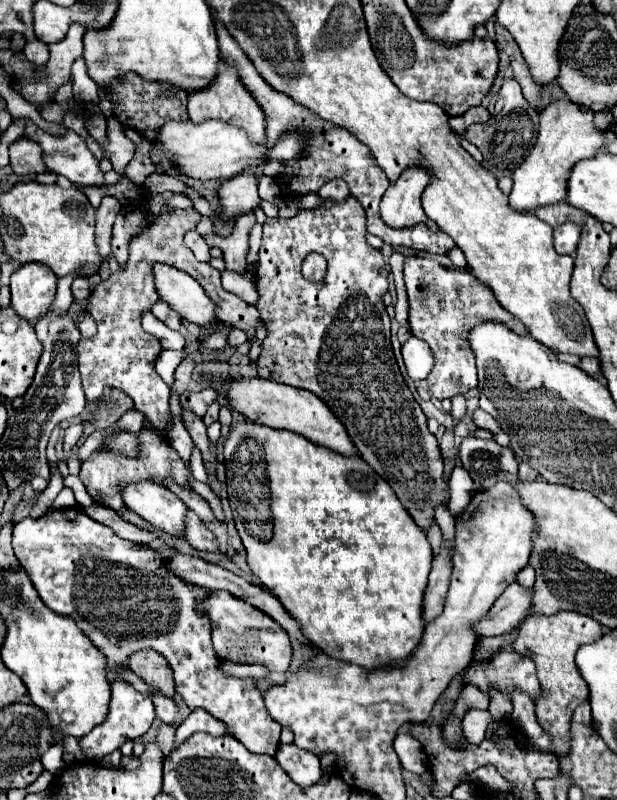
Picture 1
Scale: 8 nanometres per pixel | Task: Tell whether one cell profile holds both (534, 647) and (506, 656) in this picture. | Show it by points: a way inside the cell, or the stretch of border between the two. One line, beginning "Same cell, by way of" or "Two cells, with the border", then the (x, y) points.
Two cells, with the border (514, 636), (514, 650), (522, 656), (531, 658), (536, 665), (537, 677), (543, 692), (538, 702), (535, 703)

